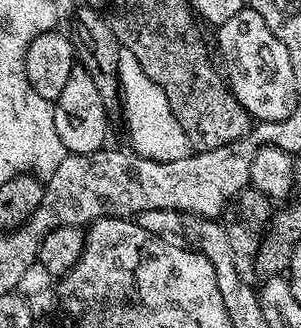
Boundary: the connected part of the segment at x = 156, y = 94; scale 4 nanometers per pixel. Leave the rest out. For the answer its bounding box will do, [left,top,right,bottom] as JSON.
[119,48,193,162]

